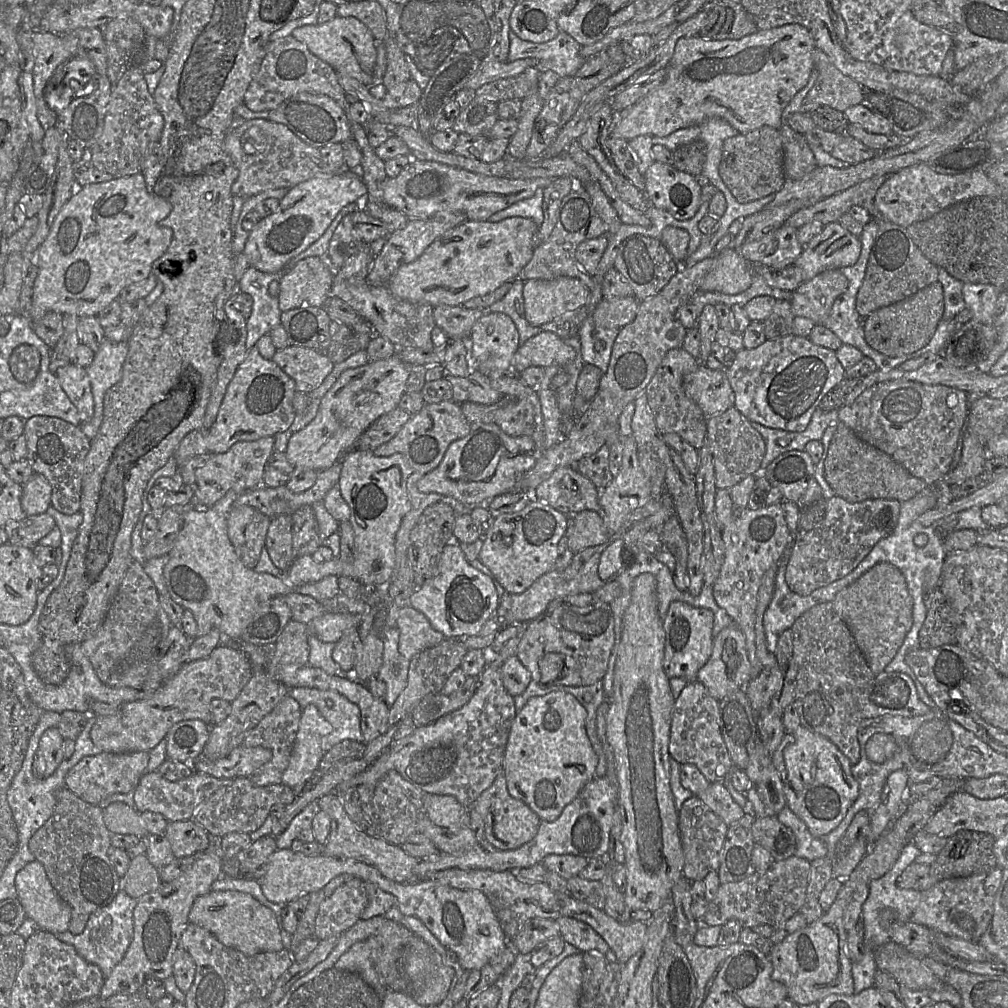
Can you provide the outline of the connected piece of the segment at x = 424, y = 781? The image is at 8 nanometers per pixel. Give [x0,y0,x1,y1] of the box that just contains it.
[336,664,517,807]

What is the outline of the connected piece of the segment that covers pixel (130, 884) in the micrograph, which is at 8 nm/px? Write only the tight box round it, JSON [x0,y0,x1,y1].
[121,855,161,899]

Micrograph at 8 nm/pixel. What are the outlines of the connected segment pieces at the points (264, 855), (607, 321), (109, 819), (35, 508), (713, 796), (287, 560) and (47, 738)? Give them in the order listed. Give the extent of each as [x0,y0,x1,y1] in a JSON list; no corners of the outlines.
[[235,835,277,880],[593,297,639,329],[103,802,149,839],[21,473,51,516],[697,782,745,825],[265,514,296,571],[34,727,64,778]]

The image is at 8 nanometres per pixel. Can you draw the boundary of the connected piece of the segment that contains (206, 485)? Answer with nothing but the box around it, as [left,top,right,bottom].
[195,436,275,507]

